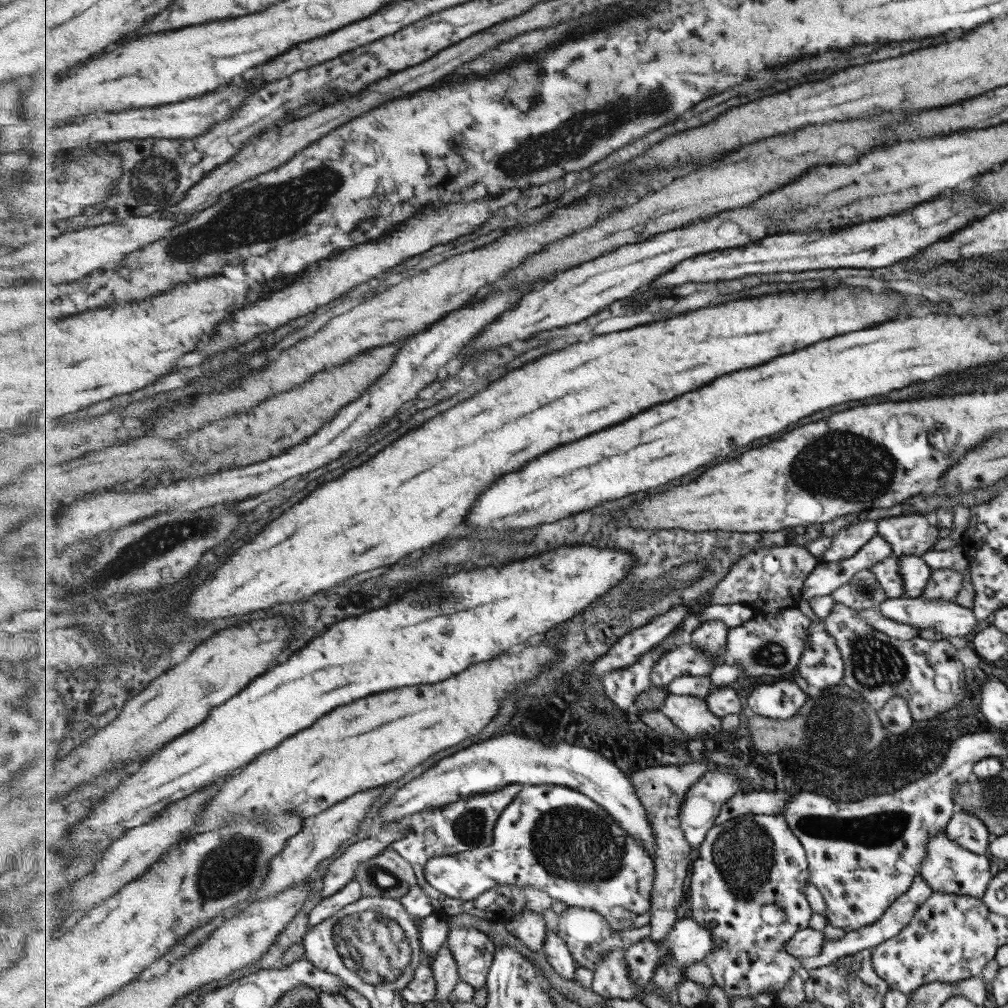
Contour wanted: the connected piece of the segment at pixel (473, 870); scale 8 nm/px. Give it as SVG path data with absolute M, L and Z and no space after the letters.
M558 785L526 786L503 811L495 826L494 839L491 846L432 858L426 864L429 884L451 898L468 901L489 895L497 886L533 886L568 906L579 905L597 911L609 920L613 929L619 931L652 923L655 860L651 852L647 851L643 842L639 842L639 838L623 830L607 810L582 791Z

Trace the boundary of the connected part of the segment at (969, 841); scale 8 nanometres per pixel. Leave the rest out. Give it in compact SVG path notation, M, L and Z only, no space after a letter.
M955 808L944 831L947 839L978 855L983 855L992 838L985 825L975 815L959 808Z

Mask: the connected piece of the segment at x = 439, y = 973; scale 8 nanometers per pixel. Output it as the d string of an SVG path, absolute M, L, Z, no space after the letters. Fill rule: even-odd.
M445 942L445 945L441 947L431 968L437 980L437 1002L443 1002L443 1000L448 1001L451 992L457 987L457 984L462 982L457 959L455 959L455 955L451 953L449 943Z

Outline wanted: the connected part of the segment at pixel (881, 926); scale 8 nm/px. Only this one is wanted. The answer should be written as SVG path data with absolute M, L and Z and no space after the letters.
M916 875L909 888L897 897L892 903L891 906L885 909L885 912L877 919L874 923L870 925L863 926L861 929L855 931L846 932L842 938L834 939L824 939L823 946L819 949L819 953L813 957L805 957L800 960L802 967L805 968L805 971L809 972L813 968L825 967L831 962L834 962L835 959L855 954L863 949L873 948L877 944L881 944L883 940L888 938L894 938L899 934L899 930L903 926L907 926L911 918L913 918L913 912L919 904L923 904L931 896L932 890L921 880L921 876Z

